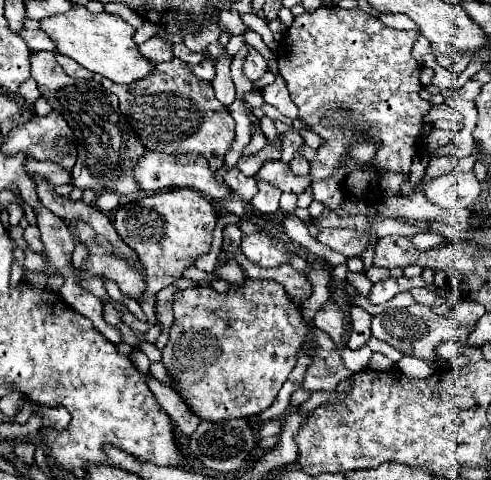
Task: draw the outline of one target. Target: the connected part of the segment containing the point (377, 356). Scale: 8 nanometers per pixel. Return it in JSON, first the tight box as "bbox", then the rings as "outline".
{"bbox":[369,353,397,371],"outline":[[[373,353],[373,357],[369,359],[369,367],[371,369],[377,369],[377,371],[389,371],[389,369],[393,369],[393,367],[397,367],[391,359],[387,359],[385,355],[381,355],[381,353]]]}

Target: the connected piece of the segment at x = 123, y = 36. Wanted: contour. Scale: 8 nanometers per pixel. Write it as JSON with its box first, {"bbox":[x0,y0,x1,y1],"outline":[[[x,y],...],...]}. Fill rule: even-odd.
{"bbox":[41,5,155,83],"outline":[[[75,5],[69,13],[55,15],[41,21],[43,31],[55,41],[57,51],[75,59],[85,69],[99,73],[115,83],[133,83],[137,79],[145,79],[155,71],[155,65],[147,61],[133,41],[135,29],[123,21],[119,15],[109,13],[89,13],[83,5]]]}

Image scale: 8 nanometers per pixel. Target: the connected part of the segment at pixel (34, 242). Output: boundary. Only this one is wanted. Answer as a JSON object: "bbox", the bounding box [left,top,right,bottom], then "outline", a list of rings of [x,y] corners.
{"bbox":[23,225,43,253],"outline":[[[29,225],[29,227],[25,229],[25,233],[23,233],[23,239],[27,241],[27,245],[29,245],[35,253],[43,253],[43,245],[41,245],[41,241],[39,241],[39,229],[37,229],[37,225]]]}

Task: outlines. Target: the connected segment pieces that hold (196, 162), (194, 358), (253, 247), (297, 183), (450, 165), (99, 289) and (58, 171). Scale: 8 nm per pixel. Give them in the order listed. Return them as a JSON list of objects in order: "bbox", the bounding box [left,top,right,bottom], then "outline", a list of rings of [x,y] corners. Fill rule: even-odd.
[{"bbox":[135,151,231,199],"outline":[[[147,151],[145,157],[139,159],[135,167],[135,179],[141,187],[141,191],[159,191],[159,189],[173,189],[173,187],[191,187],[203,195],[209,195],[211,199],[225,199],[231,189],[225,183],[219,183],[215,179],[215,173],[209,169],[209,163],[199,153],[187,153],[187,155],[167,155],[157,151]]]},{"bbox":[163,279,307,421],"outline":[[[247,279],[245,283],[239,285],[239,289],[229,289],[227,293],[217,293],[211,287],[195,287],[195,289],[185,289],[175,293],[173,301],[173,311],[175,311],[175,323],[169,329],[169,343],[163,349],[163,365],[169,369],[171,377],[179,381],[179,395],[185,399],[185,403],[201,417],[207,421],[227,421],[227,419],[239,419],[239,417],[251,417],[261,411],[265,411],[277,397],[281,385],[287,381],[289,373],[293,371],[297,363],[297,353],[303,345],[303,339],[307,335],[307,325],[303,321],[301,309],[291,301],[287,291],[271,279]]]},{"bbox":[241,233,287,267],"outline":[[[251,233],[251,235],[243,235],[241,239],[241,253],[261,265],[261,267],[277,267],[281,263],[287,263],[287,245],[277,239],[277,237],[271,237],[267,233]]]},{"bbox":[255,161,311,193],"outline":[[[269,161],[261,167],[261,171],[255,175],[255,179],[263,179],[263,181],[269,181],[273,185],[277,185],[281,191],[285,193],[303,193],[311,187],[311,177],[305,175],[305,177],[297,177],[291,173],[289,165],[283,163],[283,161]]]},{"bbox":[417,157,457,185],"outline":[[[435,157],[435,159],[429,161],[429,165],[425,169],[425,175],[423,175],[423,179],[417,185],[421,185],[425,179],[429,181],[429,179],[437,179],[441,175],[453,173],[455,167],[457,167],[457,159],[453,159],[453,157]]]},{"bbox":[79,279,109,299],"outline":[[[81,279],[79,281],[79,285],[85,289],[85,291],[89,291],[89,293],[93,293],[95,297],[99,297],[99,299],[109,299],[109,295],[105,293],[105,287],[103,287],[103,279]]]},{"bbox":[27,159,71,185],"outline":[[[27,159],[27,173],[39,173],[47,177],[51,185],[69,185],[71,183],[71,171],[63,169],[61,165],[53,161],[37,161],[37,159]]]}]

